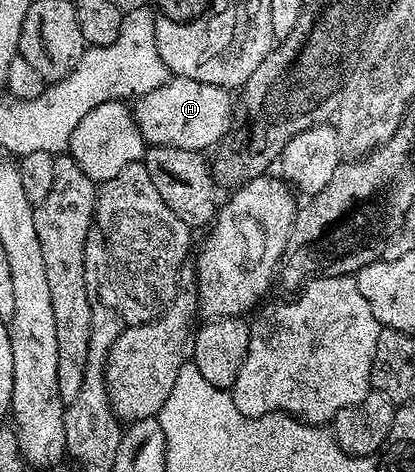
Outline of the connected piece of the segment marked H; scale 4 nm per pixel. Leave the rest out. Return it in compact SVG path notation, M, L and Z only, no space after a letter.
M174 76L160 88L140 96L133 103L132 109L142 138L150 146L171 146L206 152L217 147L223 136L230 133L236 106L231 91L222 86Z

